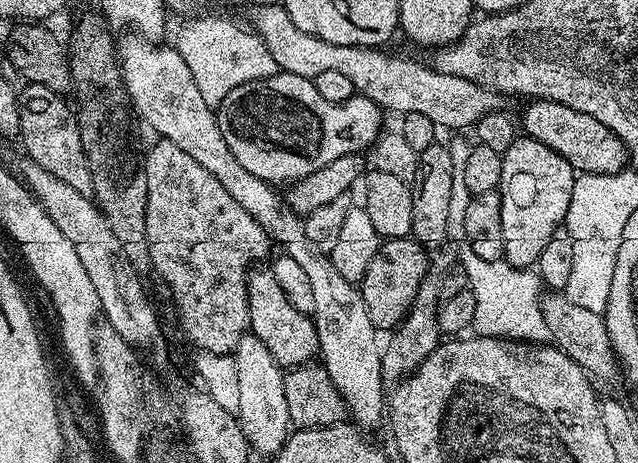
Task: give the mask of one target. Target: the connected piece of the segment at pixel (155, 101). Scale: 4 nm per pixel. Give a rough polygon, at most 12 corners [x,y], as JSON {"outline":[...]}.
{"outline":[[174,46],[121,49],[133,111],[304,268],[320,362],[362,428],[386,410],[359,287],[248,174]]}

